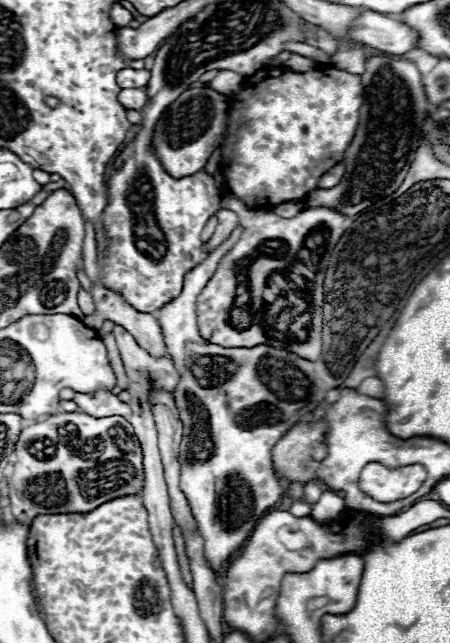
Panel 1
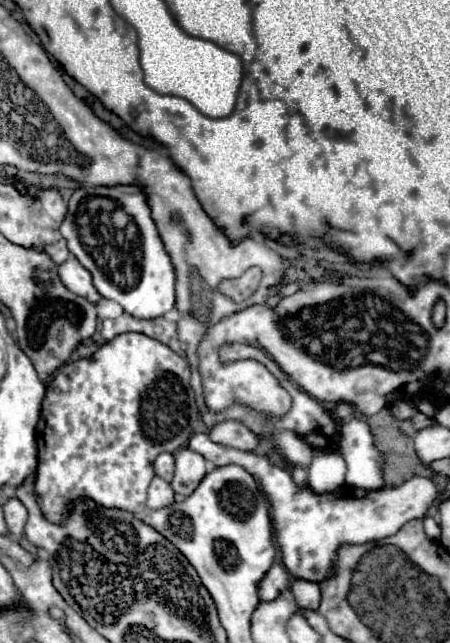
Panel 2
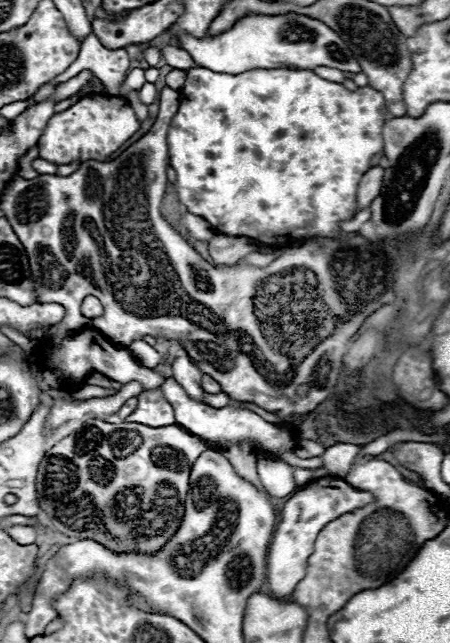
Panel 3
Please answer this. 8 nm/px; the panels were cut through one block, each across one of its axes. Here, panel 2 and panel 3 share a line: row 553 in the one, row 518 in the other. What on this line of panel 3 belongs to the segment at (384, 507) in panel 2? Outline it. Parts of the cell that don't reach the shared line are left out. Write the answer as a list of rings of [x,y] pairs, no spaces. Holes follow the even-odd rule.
[[[332,476],[318,478],[306,486],[308,488],[294,492],[294,496],[284,504],[282,520],[276,532],[272,534],[272,542],[268,548],[266,578],[268,578],[268,588],[276,598],[290,596],[298,586],[298,582],[306,576],[306,560],[314,552],[314,540],[330,520],[336,520],[338,516],[354,512],[358,508],[364,508],[366,504],[376,500],[370,492],[356,490],[348,482]]]

